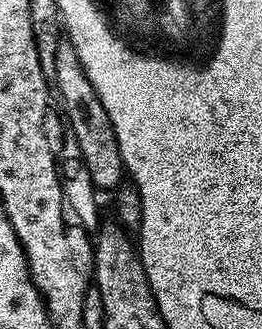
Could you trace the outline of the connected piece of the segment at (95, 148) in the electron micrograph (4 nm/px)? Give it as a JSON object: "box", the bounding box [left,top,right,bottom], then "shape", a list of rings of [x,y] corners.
{"box":[55,41,123,192],"shape":[[[68,41],[58,42],[55,53],[55,95],[61,98],[61,107],[65,110],[67,130],[75,133],[75,141],[79,141],[79,153],[87,165],[87,173],[91,173],[91,181],[98,192],[112,192],[122,186],[123,168],[119,145],[115,141],[115,129],[111,125],[111,117],[107,117],[107,109],[99,99],[99,93],[91,85],[83,65],[79,61],[79,53]]]}

